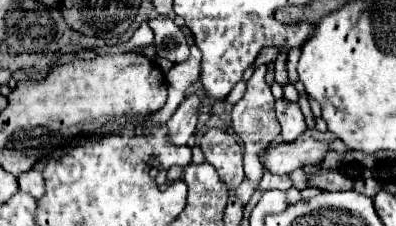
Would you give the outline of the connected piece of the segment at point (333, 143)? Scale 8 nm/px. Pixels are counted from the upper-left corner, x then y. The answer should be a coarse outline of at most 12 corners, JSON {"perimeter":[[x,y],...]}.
{"perimeter":[[309,128],[293,144],[267,148],[265,168],[279,176],[321,164],[349,148],[333,132]]}

